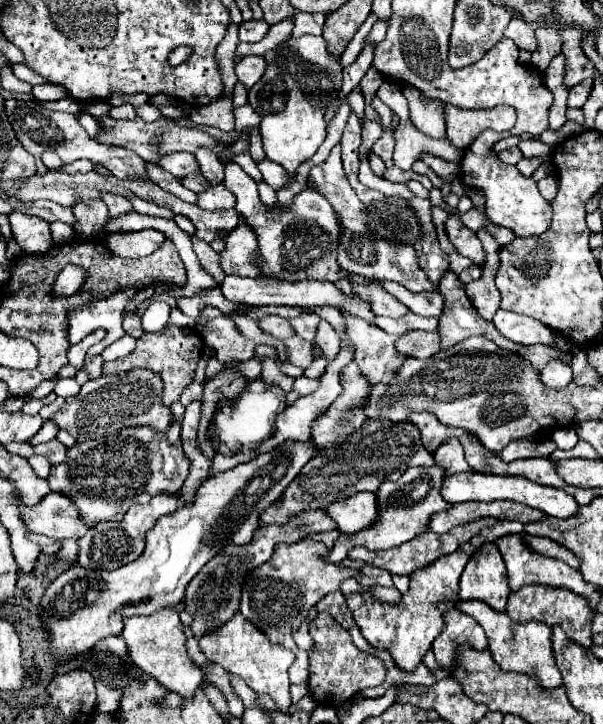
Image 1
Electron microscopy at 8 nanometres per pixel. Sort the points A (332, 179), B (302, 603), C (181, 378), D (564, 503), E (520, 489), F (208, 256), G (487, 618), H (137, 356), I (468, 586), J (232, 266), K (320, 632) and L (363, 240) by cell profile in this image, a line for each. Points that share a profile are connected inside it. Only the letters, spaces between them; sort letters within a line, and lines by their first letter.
A L
B
C H
D E
F
G
I
J
K

